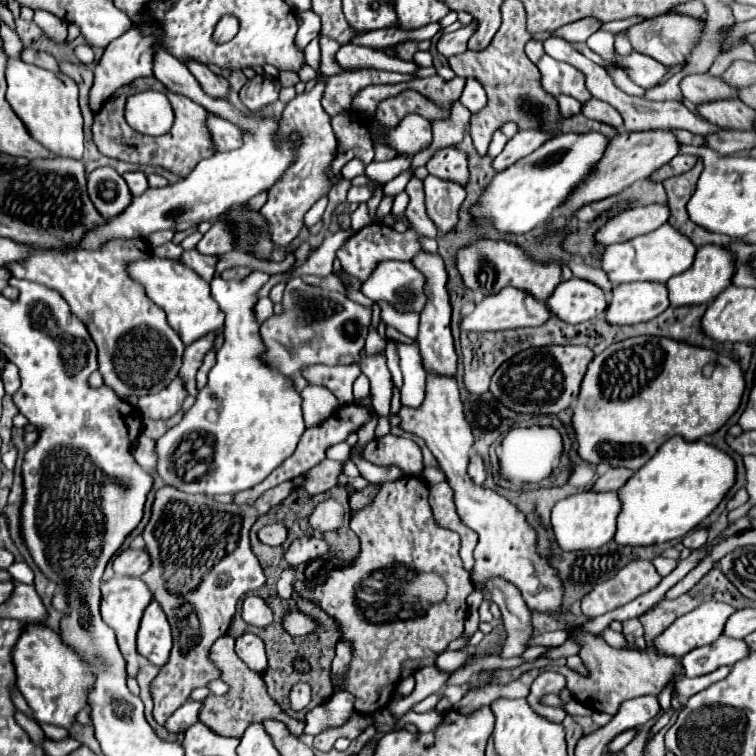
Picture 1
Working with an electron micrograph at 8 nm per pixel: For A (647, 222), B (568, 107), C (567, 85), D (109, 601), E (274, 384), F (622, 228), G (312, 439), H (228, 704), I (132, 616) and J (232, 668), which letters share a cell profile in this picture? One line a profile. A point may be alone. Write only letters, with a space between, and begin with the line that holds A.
A F
B
C
D I
E
G
H J

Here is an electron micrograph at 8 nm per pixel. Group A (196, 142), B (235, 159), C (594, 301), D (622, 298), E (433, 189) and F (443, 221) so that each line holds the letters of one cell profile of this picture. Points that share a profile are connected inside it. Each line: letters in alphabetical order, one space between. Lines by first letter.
A
B
C
D
E F

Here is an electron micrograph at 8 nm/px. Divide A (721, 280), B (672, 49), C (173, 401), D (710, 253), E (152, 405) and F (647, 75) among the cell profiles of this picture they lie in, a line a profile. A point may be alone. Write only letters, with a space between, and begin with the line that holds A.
A D
B
C E
F

